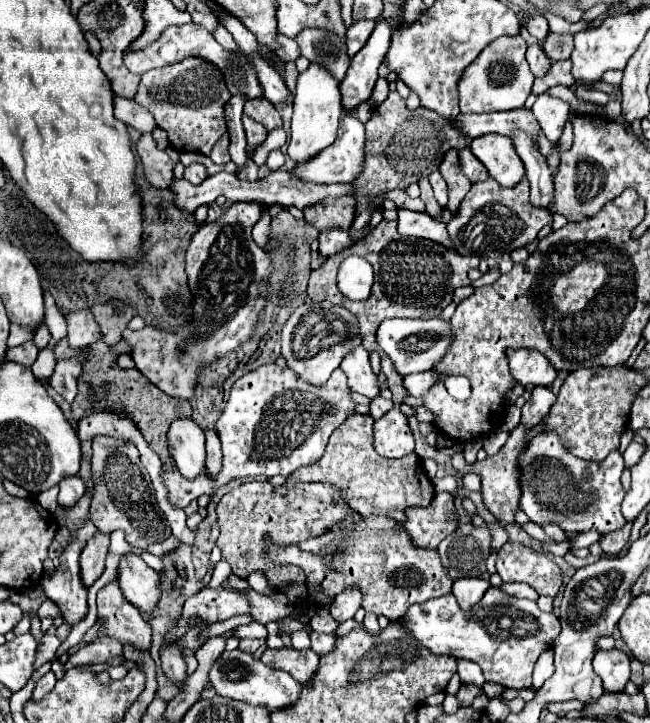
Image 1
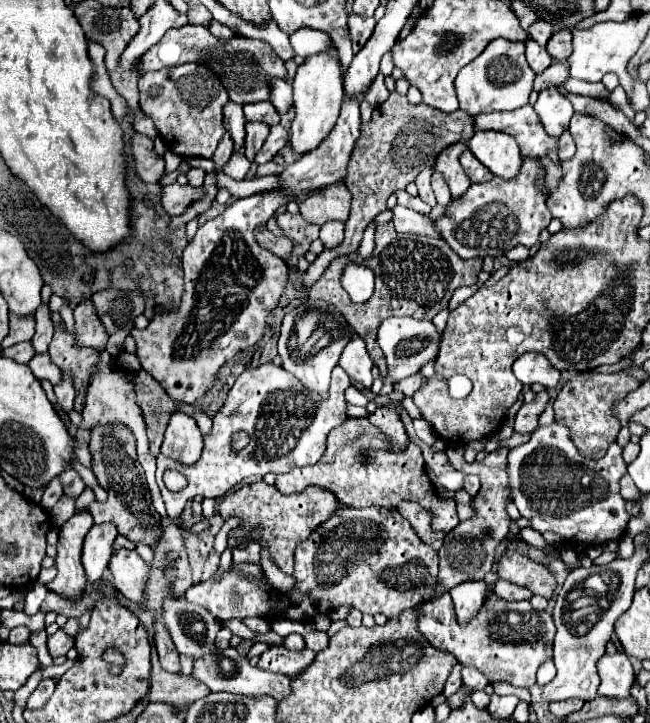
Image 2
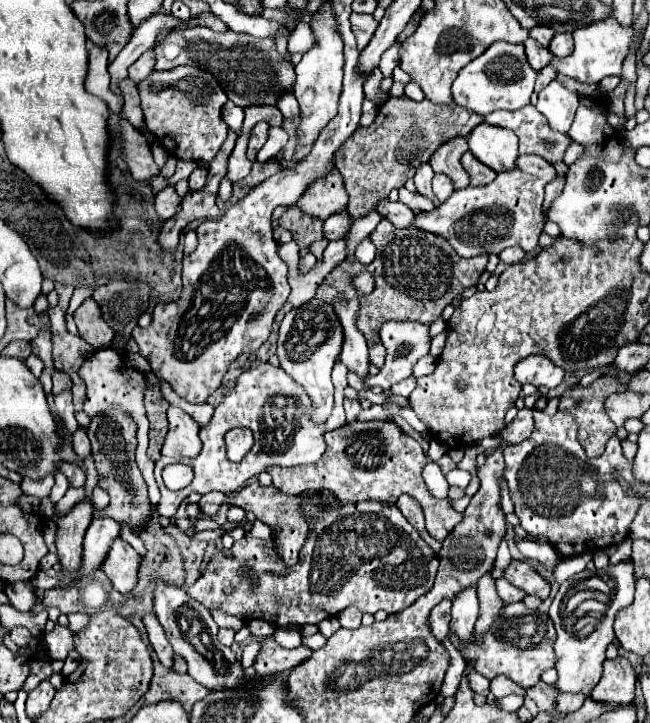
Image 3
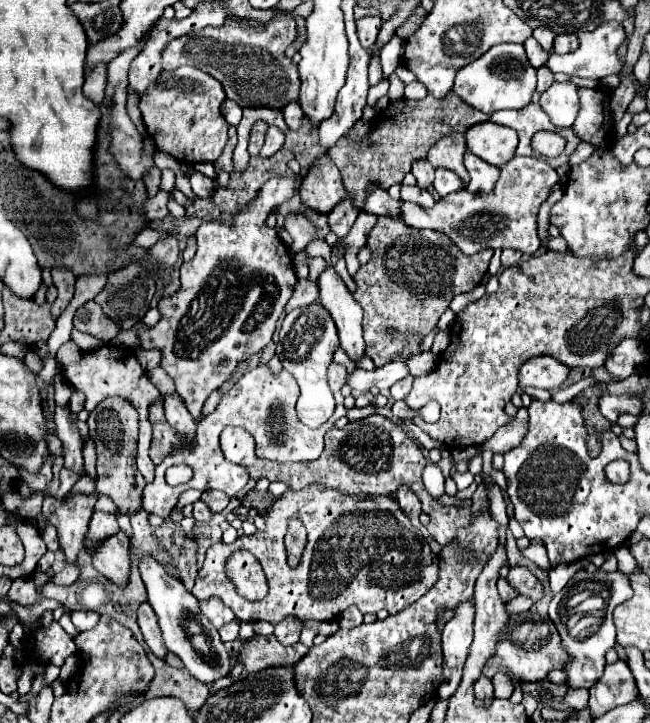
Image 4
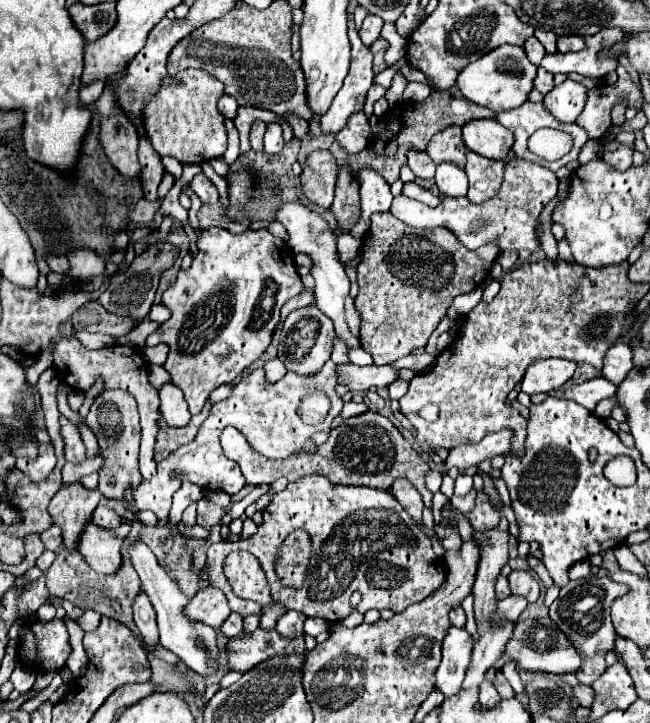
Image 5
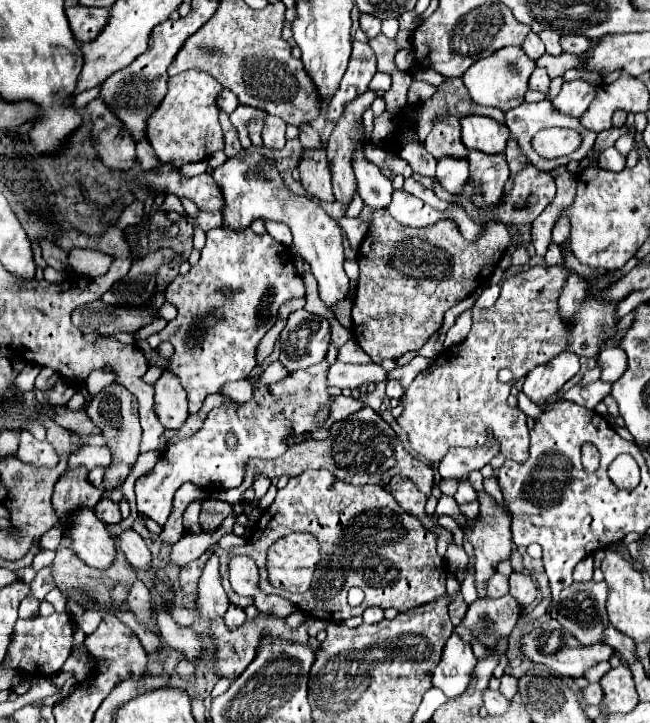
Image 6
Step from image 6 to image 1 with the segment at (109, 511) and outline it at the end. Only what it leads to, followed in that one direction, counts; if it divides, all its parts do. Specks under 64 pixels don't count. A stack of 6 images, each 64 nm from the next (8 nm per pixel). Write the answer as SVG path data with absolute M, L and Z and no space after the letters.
M96 532L84 546L80 554L80 572L86 588L90 588L102 576L104 562L108 556L108 546L110 546L110 534L106 532Z

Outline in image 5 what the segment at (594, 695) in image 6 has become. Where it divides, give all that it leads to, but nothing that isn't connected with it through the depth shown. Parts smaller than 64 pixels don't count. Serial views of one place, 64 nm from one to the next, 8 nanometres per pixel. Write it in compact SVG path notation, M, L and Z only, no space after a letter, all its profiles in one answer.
M574 686L574 696L580 702L580 706L592 706L594 702L592 686Z

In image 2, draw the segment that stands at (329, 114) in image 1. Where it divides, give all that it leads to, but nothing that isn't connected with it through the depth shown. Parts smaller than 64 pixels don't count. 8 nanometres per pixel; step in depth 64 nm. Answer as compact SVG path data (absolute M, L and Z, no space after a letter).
M330 44L322 54L314 54L306 58L304 64L298 66L294 76L294 110L296 118L292 122L292 148L296 152L310 152L314 146L318 146L332 126L336 124L336 118L340 114L340 104L344 96L344 84L342 84L342 70L340 70L340 58L334 44Z

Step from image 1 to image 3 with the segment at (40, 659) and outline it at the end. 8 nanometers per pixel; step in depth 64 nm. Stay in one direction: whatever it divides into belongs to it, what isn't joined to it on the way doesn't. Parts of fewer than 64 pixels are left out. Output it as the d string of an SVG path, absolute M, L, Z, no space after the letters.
M56 624L52 632L44 632L40 642L46 648L46 654L50 656L50 660L66 660L68 652L74 650L72 632L60 624Z

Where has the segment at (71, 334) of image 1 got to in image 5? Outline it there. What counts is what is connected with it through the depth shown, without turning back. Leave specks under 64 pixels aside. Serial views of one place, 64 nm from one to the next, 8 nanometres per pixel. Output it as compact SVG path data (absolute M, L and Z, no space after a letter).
M96 300L86 302L72 314L74 330L102 332L112 336L126 336L138 324L140 322L134 322L132 318L118 318L118 314L108 314L108 310Z

